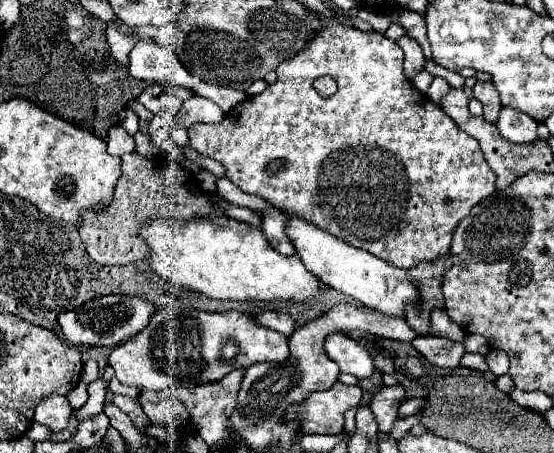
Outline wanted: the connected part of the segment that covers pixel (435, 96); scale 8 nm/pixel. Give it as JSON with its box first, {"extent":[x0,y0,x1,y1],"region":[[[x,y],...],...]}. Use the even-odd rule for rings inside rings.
{"extent":[427,78,451,104],"region":[[[433,78],[431,86],[429,86],[427,96],[429,96],[429,100],[431,100],[431,102],[439,104],[439,102],[441,102],[441,96],[443,96],[443,94],[447,94],[447,90],[449,90],[449,88],[451,88],[451,86],[449,86],[443,78]]]}

